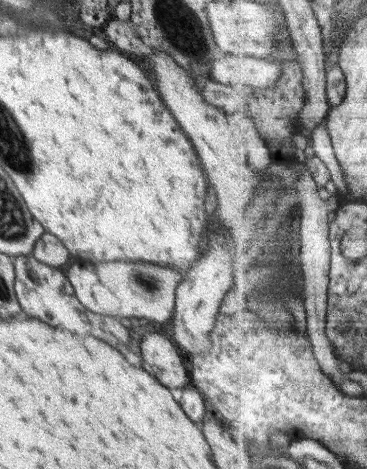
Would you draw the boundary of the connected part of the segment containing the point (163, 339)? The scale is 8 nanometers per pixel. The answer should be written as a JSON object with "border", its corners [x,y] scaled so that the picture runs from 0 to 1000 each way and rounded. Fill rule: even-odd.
{"border":[[[452,708],[444,712],[401,712],[384,727],[387,780],[401,793],[422,791],[422,806],[463,832],[504,825],[518,819],[515,785],[507,770],[490,759],[477,729]]]}

